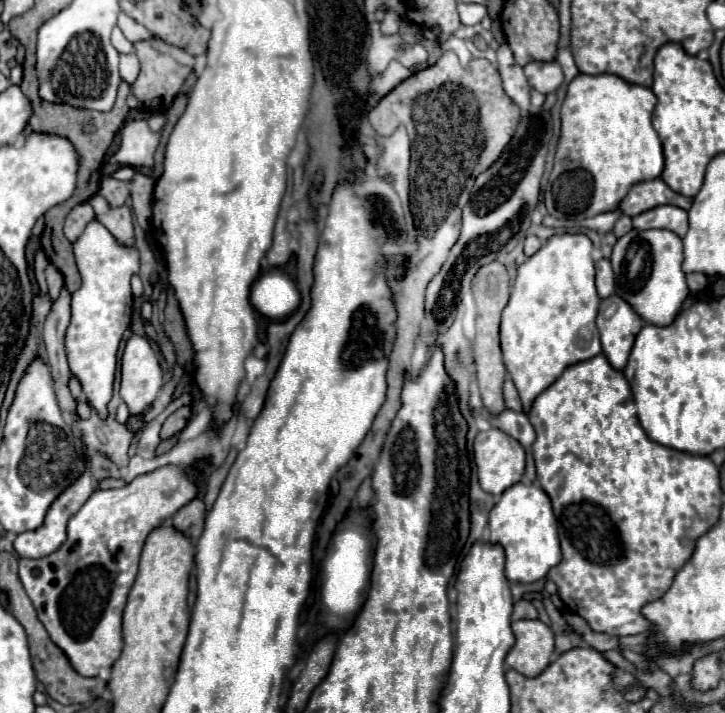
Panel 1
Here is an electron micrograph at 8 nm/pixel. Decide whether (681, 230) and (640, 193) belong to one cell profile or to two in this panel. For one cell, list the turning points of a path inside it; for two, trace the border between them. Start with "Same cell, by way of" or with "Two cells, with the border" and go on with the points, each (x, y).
Two cells, with the border (632, 219), (657, 206), (671, 205), (688, 211)

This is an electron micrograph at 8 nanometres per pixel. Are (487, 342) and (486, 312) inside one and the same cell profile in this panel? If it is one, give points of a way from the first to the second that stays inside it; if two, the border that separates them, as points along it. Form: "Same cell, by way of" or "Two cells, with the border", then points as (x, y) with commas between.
Same cell, by way of (487, 327)

